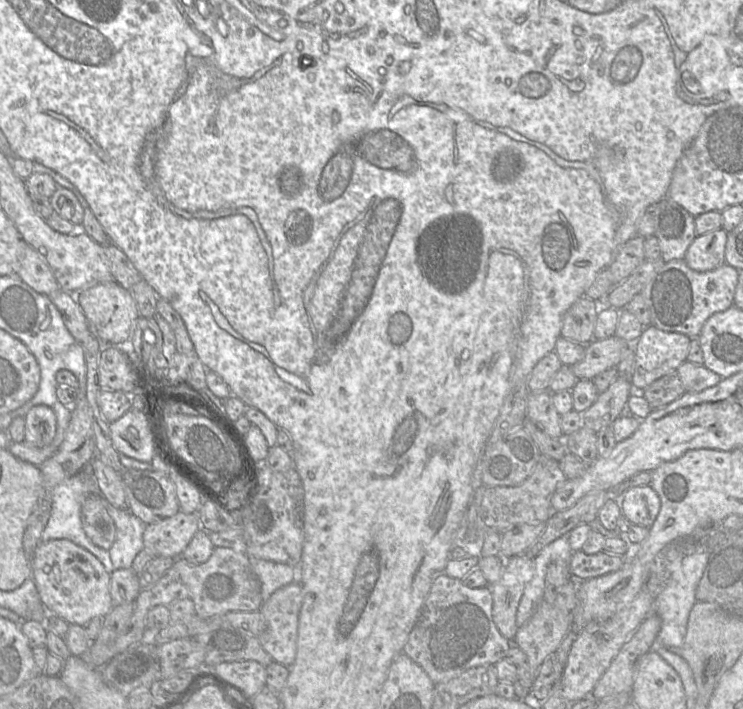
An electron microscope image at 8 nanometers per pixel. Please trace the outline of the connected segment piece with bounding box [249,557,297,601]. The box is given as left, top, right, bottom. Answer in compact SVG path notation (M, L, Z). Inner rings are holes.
M249 557L250 565L257 576L263 601L277 589L297 580L297 568L255 557Z

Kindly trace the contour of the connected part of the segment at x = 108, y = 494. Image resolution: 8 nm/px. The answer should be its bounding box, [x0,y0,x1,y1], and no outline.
[90,457,127,509]

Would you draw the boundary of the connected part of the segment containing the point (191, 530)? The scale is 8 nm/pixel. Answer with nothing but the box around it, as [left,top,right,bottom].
[143,511,200,558]

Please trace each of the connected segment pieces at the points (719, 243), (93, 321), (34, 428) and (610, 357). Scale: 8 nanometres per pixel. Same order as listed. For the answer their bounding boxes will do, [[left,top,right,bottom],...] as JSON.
[[684,228,727,272],[76,281,139,346],[24,405,57,447],[569,335,631,380]]

